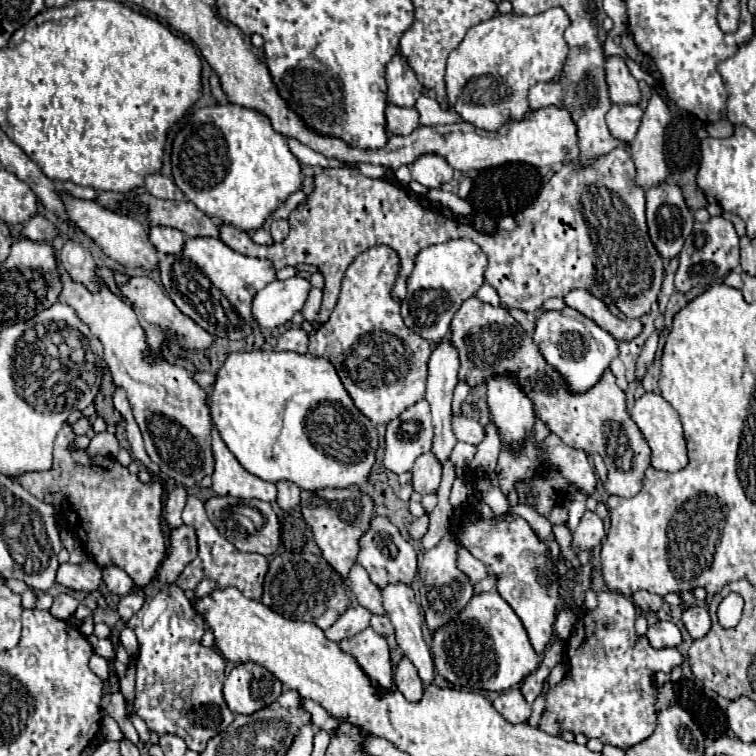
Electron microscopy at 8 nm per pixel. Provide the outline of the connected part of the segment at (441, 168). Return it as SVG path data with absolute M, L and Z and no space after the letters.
M435 154L419 156L419 160L409 166L409 170L413 180L423 184L425 188L441 188L441 184L453 178L453 168L441 156Z

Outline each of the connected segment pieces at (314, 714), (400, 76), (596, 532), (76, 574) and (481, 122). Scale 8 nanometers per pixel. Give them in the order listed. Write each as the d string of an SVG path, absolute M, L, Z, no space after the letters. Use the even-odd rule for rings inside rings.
M301 700L301 706L311 714L311 720L313 720L313 724L317 724L317 728L325 728L331 734L335 732L337 720L331 718L329 712L321 704L317 704L315 700Z
M399 52L387 64L385 80L387 80L387 86L389 86L387 100L395 106L413 108L417 98L423 92L423 84L417 80L417 74L413 72L409 62Z
M585 512L577 530L573 532L573 542L571 548L581 554L581 552L591 552L595 546L599 546L605 538L605 530L603 530L603 522L595 512Z
M91 560L83 564L61 564L57 570L57 582L77 592L93 592L101 584L101 566Z
M551 8L537 16L497 14L471 28L447 60L447 108L487 130L499 128L503 120L523 118L529 112L527 90L537 82L555 80L567 58L569 48L563 40L567 24L567 14Z

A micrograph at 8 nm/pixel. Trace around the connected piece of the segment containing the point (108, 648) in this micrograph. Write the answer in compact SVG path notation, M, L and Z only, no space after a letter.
M89 638L89 642L91 642L95 654L99 654L99 656L103 656L103 658L115 658L115 654L113 654L113 644L111 644L109 638L105 638L105 640Z

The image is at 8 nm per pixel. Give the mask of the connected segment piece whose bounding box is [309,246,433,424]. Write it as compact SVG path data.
M375 246L359 254L347 268L337 304L331 312L331 318L309 338L309 354L329 358L335 366L345 390L349 392L355 406L373 422L387 424L415 402L425 398L427 382L427 360L431 356L431 346L421 336L415 336L399 316L399 302L391 298L391 284L395 282L395 272L399 268L399 258L387 246Z

